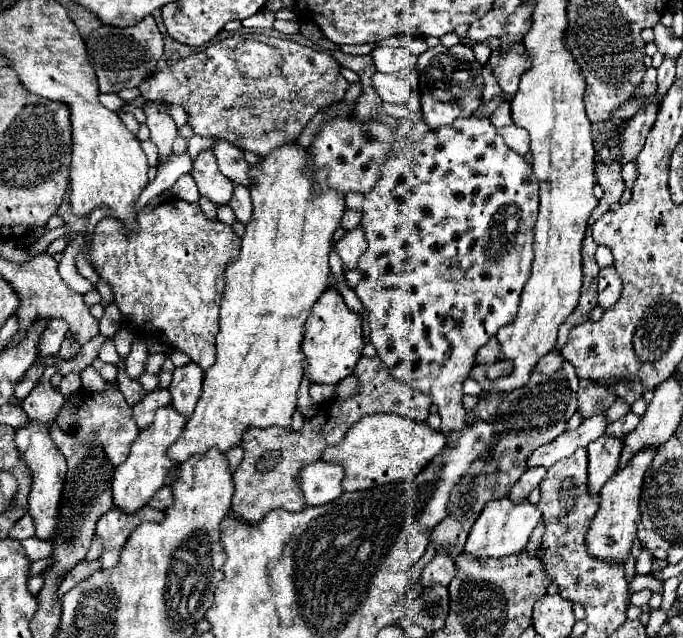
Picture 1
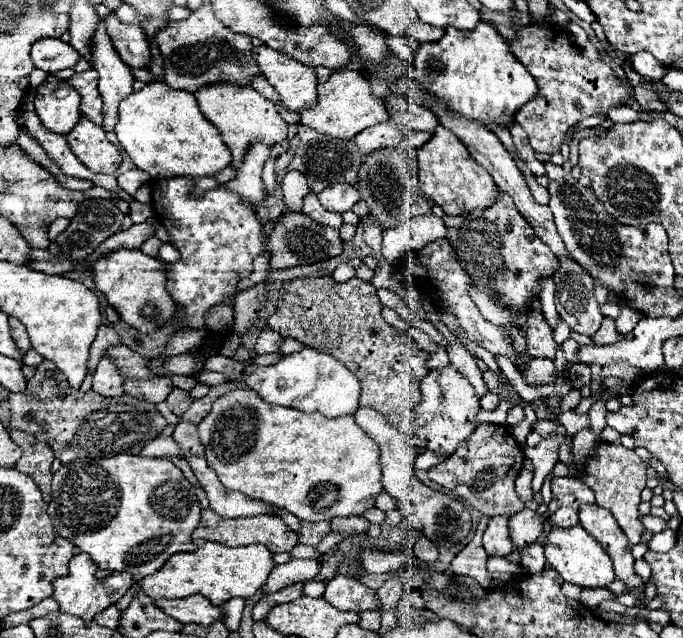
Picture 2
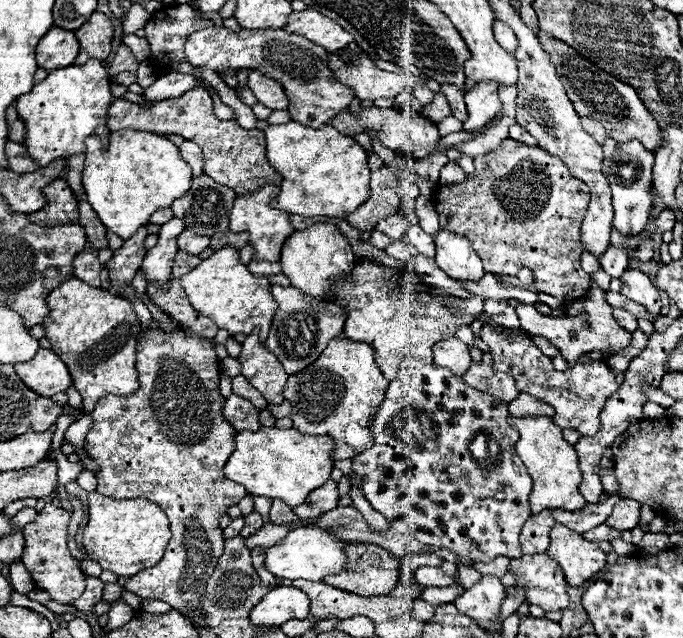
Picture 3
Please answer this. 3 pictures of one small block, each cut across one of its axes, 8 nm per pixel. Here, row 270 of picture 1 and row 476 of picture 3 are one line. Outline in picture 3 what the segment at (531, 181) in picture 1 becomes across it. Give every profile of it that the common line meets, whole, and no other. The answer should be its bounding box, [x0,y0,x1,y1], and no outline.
[352,358,532,562]

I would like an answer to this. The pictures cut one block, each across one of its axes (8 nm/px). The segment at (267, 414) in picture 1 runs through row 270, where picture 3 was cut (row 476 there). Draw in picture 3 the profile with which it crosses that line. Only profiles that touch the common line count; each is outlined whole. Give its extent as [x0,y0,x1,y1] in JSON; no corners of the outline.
[224,428,334,506]

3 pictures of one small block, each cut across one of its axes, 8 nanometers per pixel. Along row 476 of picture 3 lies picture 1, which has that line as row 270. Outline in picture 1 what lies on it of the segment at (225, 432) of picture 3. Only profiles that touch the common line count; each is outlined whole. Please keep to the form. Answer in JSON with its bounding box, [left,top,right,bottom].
[90,200,240,370]

